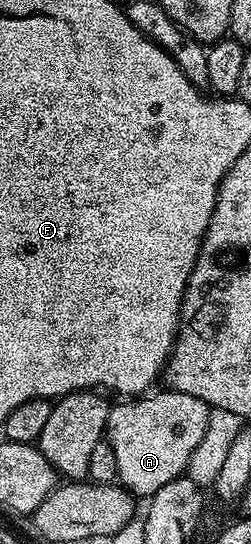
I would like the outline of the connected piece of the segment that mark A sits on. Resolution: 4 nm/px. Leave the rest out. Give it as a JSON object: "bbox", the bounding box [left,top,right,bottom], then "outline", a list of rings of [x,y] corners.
{"bbox":[106,389,210,497],"outline":[[[163,389],[157,395],[128,397],[108,408],[106,441],[118,461],[118,483],[133,496],[150,497],[188,470],[192,454],[208,427],[210,408],[190,393]]]}

